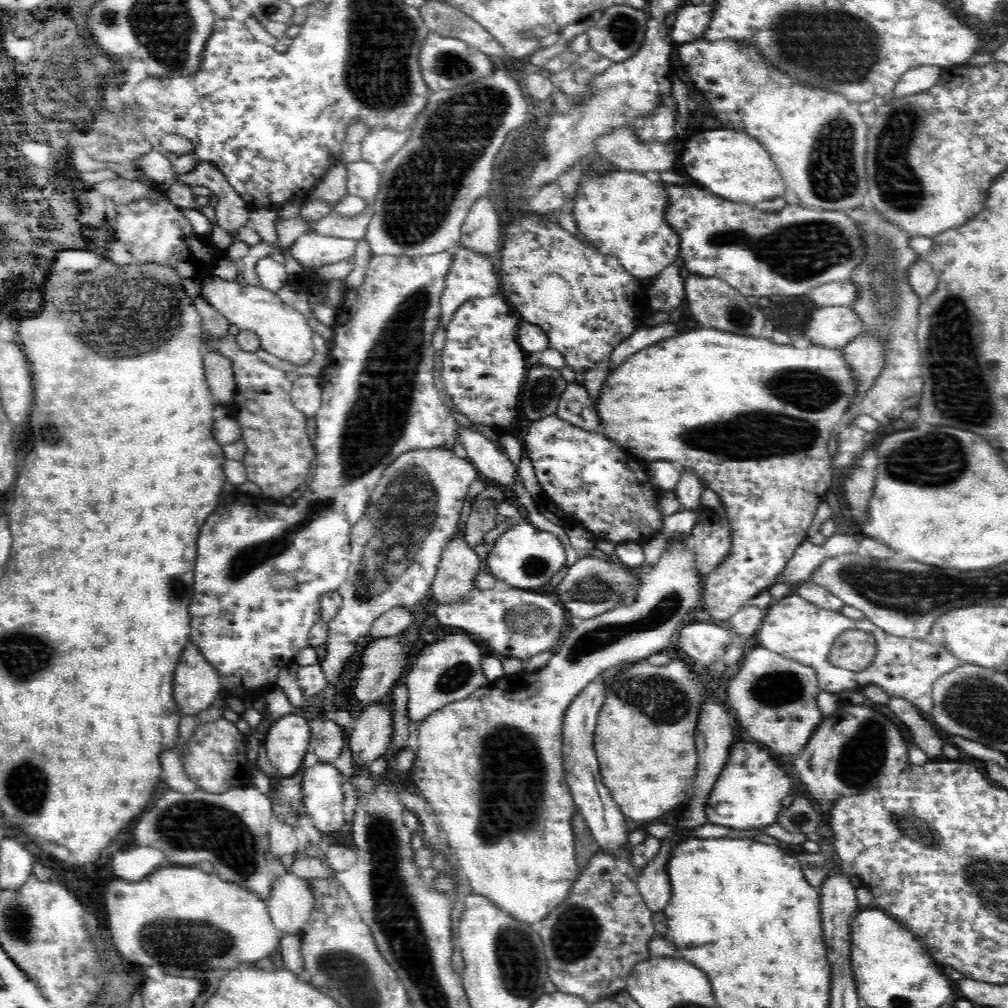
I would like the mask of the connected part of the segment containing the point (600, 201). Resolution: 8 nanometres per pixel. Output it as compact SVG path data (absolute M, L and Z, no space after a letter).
M593 170L588 176L582 176L577 189L572 215L577 223L577 236L583 238L588 248L595 248L602 255L616 260L626 272L639 279L652 279L667 266L679 259L680 235L666 220L666 210L671 204L670 190L660 181L651 181L644 173L612 170Z

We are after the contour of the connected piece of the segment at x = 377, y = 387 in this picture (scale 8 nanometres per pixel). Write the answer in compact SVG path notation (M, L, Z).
M451 250L440 252L438 255L426 255L416 258L394 255L373 255L365 272L365 279L358 287L349 288L342 305L337 309L337 317L333 326L332 341L330 348L331 362L320 375L322 383L322 402L315 415L316 440L313 448L316 451L316 470L314 480L306 492L287 506L281 503L266 504L258 508L253 499L234 498L232 504L220 504L212 516L208 516L206 526L200 532L198 538L198 558L196 558L196 574L194 574L195 595L190 604L191 635L190 642L199 647L204 659L219 669L219 681L221 692L234 702L246 702L252 696L266 694L272 686L277 685L278 672L288 664L294 662L294 658L300 650L309 645L310 628L321 619L320 599L328 591L337 591L340 585L347 579L347 572L352 564L349 556L349 532L352 525L360 520L368 506L369 497L376 489L380 477L389 464L400 454L413 449L442 448L452 450L459 442L458 430L460 424L451 416L450 409L444 403L443 393L436 387L434 379L434 347L432 344L434 333L440 321L440 298L445 287L445 276L448 274L449 265L452 264L453 254Z

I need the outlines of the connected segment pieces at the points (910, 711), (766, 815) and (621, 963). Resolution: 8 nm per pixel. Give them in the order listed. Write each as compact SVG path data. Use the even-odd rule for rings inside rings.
M890 697L886 710L894 713L898 722L904 724L912 745L923 750L929 758L943 754L942 748L948 742L944 742L941 730L931 720L920 716L913 704Z
M746 741L732 745L726 766L704 806L708 823L734 830L750 830L770 826L778 820L783 809L782 798L792 794L794 781L792 775L780 767L779 762L772 758L772 753L764 748L766 747Z
M599 850L580 870L569 896L545 917L540 937L544 943L548 975L556 990L582 997L587 1003L612 998L626 988L632 968L650 958L649 942L656 936L653 912L647 908L637 885L632 853L616 856Z

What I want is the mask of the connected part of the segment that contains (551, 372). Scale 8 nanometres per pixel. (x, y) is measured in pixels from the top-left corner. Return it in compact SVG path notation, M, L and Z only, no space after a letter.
M530 364L524 388L520 393L520 411L529 421L555 415L557 404L567 384L561 369Z

